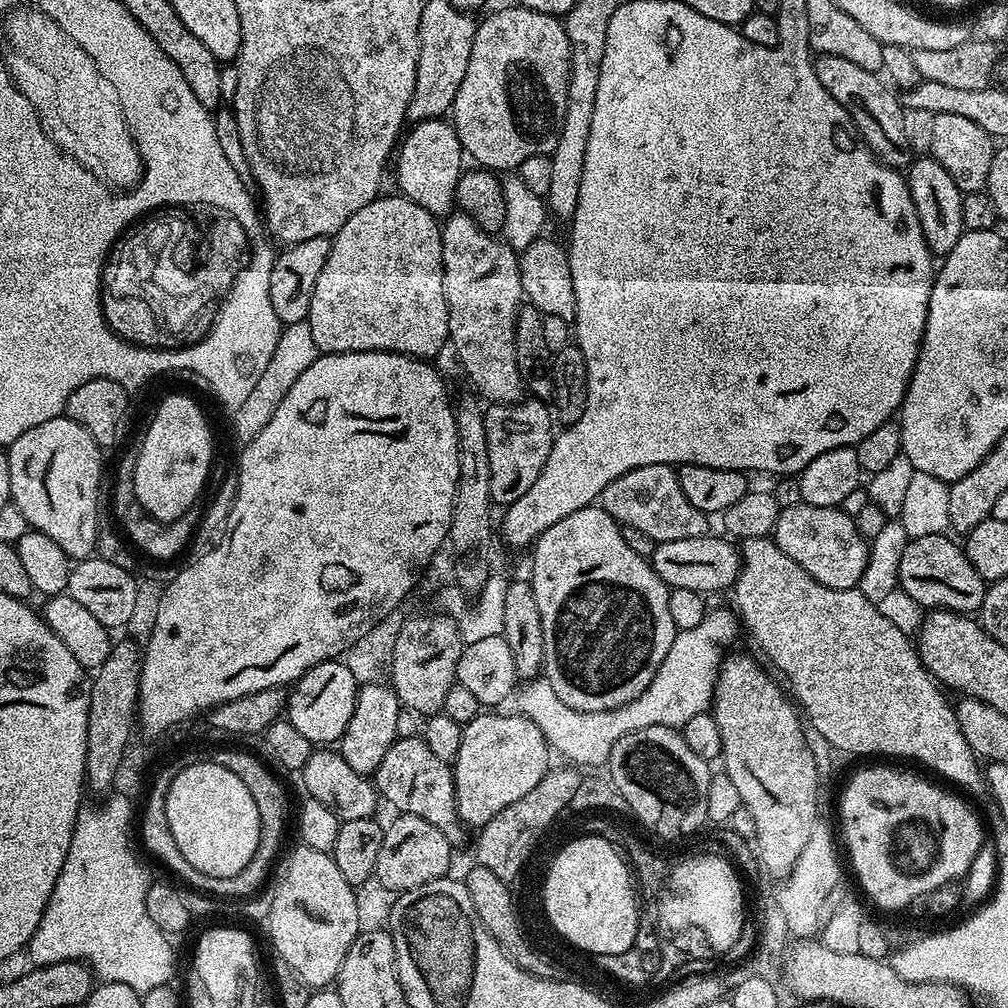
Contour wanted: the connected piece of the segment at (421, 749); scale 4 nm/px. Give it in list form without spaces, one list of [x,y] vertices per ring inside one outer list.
[[[399,737],[392,743],[374,774],[374,783],[377,793],[383,799],[385,797],[397,813],[418,816],[430,822],[444,834],[453,849],[458,850],[465,844],[467,829],[457,814],[451,765],[439,761],[423,737]]]

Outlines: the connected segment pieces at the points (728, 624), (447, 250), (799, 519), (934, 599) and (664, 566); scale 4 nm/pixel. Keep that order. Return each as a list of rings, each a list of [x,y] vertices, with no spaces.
[[[731,607],[728,608],[705,611],[698,626],[677,631],[650,686],[646,686],[646,690],[642,690],[642,694],[638,694],[638,698],[634,698],[626,706],[606,712],[574,710],[566,706],[566,702],[562,702],[558,694],[554,694],[554,686],[550,686],[548,680],[537,678],[519,685],[514,696],[515,711],[530,718],[530,722],[534,722],[538,730],[542,730],[549,745],[555,751],[557,748],[572,766],[607,765],[610,750],[614,750],[614,742],[634,730],[642,730],[646,726],[683,729],[690,718],[711,709],[716,694],[716,679],[720,676],[720,665],[729,651],[728,644],[734,643],[736,635],[742,632],[737,613]]]
[[[459,210],[443,221],[440,237],[451,347],[456,347],[456,356],[472,379],[472,388],[485,401],[515,404],[522,396],[518,358],[514,358],[514,326],[524,300],[520,257],[503,239],[483,232]]]
[[[806,503],[795,504],[789,508],[781,508],[774,533],[776,545],[786,554],[786,558],[794,558],[806,574],[810,574],[822,586],[830,586],[834,590],[846,590],[859,585],[869,559],[869,541],[856,529],[856,521],[838,508],[819,508]]]
[[[928,530],[925,532],[928,532],[925,536],[913,535],[902,553],[899,587],[903,588],[906,594],[910,594],[910,598],[914,598],[914,602],[918,602],[924,610],[943,610],[961,614],[979,613],[984,601],[986,582],[980,577],[978,570],[970,566],[970,558],[966,558],[963,547],[957,541],[955,544],[950,537],[943,536],[940,533],[943,531]]]
[[[709,534],[698,538],[661,540],[650,558],[652,568],[658,574],[658,578],[662,578],[662,582],[668,584],[669,589],[681,588],[699,594],[720,592],[723,588],[731,589],[740,573],[742,552],[731,539],[720,536]]]

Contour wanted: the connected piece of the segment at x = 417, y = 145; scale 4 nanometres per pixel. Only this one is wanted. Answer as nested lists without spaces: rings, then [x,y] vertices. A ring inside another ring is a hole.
[[[447,119],[422,120],[411,125],[412,129],[403,133],[398,147],[394,152],[394,164],[396,160],[396,184],[401,193],[408,197],[410,202],[422,206],[430,215],[444,218],[453,211],[456,202],[456,187],[461,172],[465,171],[466,153],[460,144],[456,129]]]

